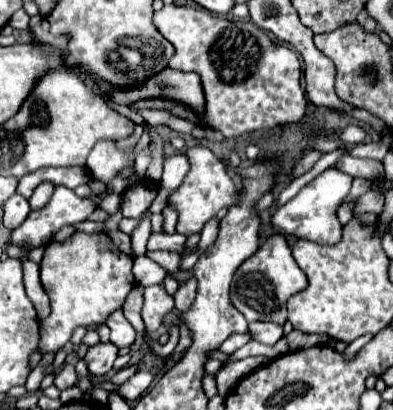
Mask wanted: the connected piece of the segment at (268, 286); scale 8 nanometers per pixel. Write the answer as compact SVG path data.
M272 234L264 240L264 244L258 248L252 258L244 260L242 266L236 270L236 276L232 280L232 290L230 290L230 300L244 314L248 322L256 320L268 320L276 324L286 322L286 300L306 288L306 274L298 268L298 264L292 258L292 252L284 240L282 234Z

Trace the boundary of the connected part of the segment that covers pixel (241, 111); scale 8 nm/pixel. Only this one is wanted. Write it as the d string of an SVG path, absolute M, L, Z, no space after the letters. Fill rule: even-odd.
M170 4L154 12L154 24L176 48L170 66L200 74L206 94L204 124L220 130L225 139L302 118L306 96L300 86L302 68L298 54L286 46L274 44L268 34L252 22L228 20L208 10Z

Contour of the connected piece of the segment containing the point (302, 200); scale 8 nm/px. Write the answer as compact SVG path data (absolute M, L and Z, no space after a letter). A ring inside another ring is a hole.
M334 166L324 170L320 176L316 176L310 184L306 184L290 202L278 208L278 212L272 216L274 228L296 236L298 240L308 240L308 242L320 242L324 246L334 246L340 242L342 236L342 224L338 222L336 210L348 196L352 186L352 176L344 174L342 170L336 170Z

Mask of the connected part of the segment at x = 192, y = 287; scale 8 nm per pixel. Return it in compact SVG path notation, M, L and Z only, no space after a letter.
M190 278L190 280L186 280L180 288L178 288L178 292L174 294L174 302L176 302L176 310L178 312L186 312L188 310L188 306L192 306L192 300L196 298L196 280L194 278Z

